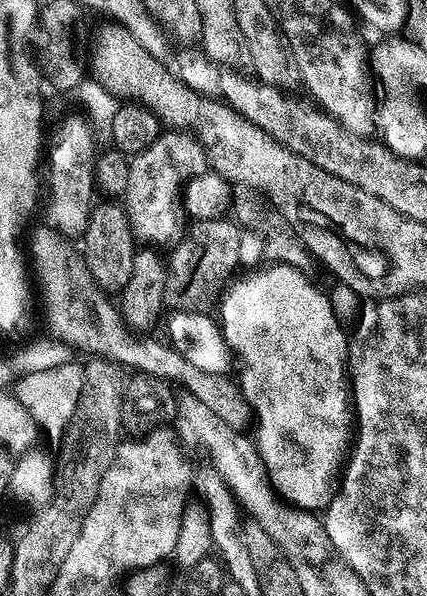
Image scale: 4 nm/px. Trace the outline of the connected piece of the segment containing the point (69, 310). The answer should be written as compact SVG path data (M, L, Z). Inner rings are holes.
M42 225L35 233L30 247L28 243L33 272L35 269L42 282L42 297L46 301L50 327L54 330L53 338L62 340L75 352L87 351L87 356L108 359L123 369L133 369L155 381L171 379L187 391L190 399L198 399L228 425L235 429L241 428L244 403L236 392L235 384L233 387L225 379L225 374L196 369L196 365L192 365L192 361L185 359L169 342L142 339L146 337L135 333L123 319L121 310L115 304L114 307L110 304L111 296L94 280L79 248L77 251L70 243L73 242L67 236L58 234L49 225Z

